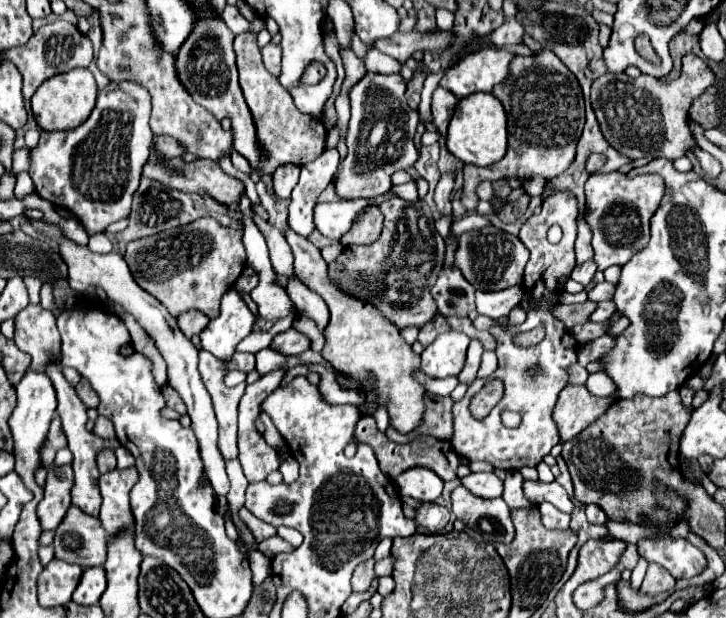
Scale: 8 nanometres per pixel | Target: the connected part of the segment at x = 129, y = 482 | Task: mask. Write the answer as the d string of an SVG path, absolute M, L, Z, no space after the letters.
M130 466L126 470L112 470L100 476L98 486L102 492L102 508L100 508L100 522L104 530L110 534L110 538L120 530L132 524L132 512L128 502L128 492L136 484L138 470L136 466Z

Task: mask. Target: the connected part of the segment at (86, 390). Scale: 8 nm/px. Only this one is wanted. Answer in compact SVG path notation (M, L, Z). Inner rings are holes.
M80 378L78 386L76 386L76 392L78 392L80 400L82 400L88 408L96 408L96 406L98 406L98 396L92 392L92 388L90 388L90 384L88 384L86 378Z

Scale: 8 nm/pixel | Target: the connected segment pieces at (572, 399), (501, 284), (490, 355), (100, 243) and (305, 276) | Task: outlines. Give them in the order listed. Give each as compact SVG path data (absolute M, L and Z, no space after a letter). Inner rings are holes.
M568 384L560 392L558 404L552 414L556 418L562 442L580 434L586 426L600 418L600 414L604 414L604 410L608 410L612 402L612 398L598 398L590 394L586 386Z
M478 232L462 234L460 246L456 250L456 266L462 270L464 278L480 290L504 290L516 284L522 284L522 270L528 262L528 248L518 240L518 236L508 232Z
M484 351L478 370L478 378L488 378L496 370L498 359L494 351Z
M100 232L100 234L94 234L94 236L90 238L90 248L92 248L92 252L106 254L106 252L112 250L112 242L108 240L108 236L106 236L104 232Z
M286 228L284 232L286 242L290 244L294 252L294 272L296 276L316 294L324 298L324 302L330 308L330 324L324 330L326 346L322 350L322 356L340 372L346 372L350 376L356 376L364 380L366 386L366 374L376 374L380 404L388 402L388 414L390 422L396 426L398 432L410 432L414 430L424 414L424 388L412 378L412 370L420 366L420 356L416 356L406 340L398 334L398 328L390 324L374 306L360 302L352 296L346 296L340 292L328 278L328 266L320 254L320 250L304 236L296 234L292 228Z

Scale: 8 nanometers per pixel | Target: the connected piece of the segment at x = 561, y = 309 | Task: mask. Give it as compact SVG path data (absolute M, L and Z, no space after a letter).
M586 300L582 304L560 304L554 308L556 318L560 318L568 330L572 330L576 324L584 324L590 320L590 314L596 310L596 302Z

